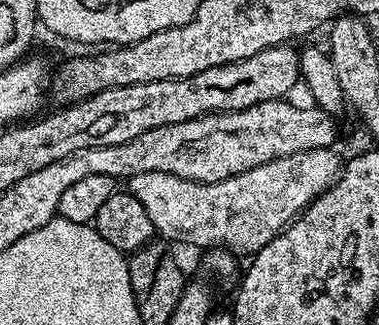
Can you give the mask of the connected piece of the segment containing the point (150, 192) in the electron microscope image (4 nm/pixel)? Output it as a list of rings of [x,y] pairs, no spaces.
[[[330,147],[298,151],[216,183],[189,181],[173,173],[137,173],[129,180],[129,190],[133,197],[137,197],[137,201],[141,201],[156,232],[164,240],[176,239],[179,243],[192,243],[195,247],[203,247],[202,249],[228,249],[238,256],[251,257],[256,251],[269,245],[269,241],[280,235],[315,198],[338,181],[341,159],[339,163],[337,152],[338,150]]]

